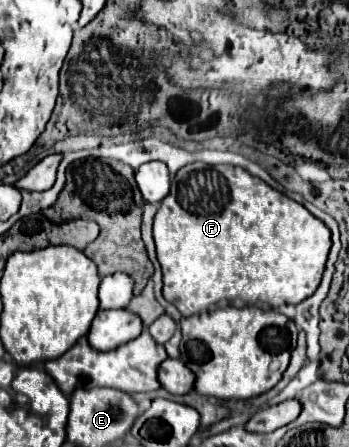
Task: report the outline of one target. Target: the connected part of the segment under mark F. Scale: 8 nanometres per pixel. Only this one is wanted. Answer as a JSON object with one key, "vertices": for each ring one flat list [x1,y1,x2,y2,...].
{"vertices":[[202,162,196,164,188,164,184,168,178,170,178,174,172,180,172,188,170,194,160,202,160,208,154,216,154,242,156,242,156,252,158,252,158,262,162,266,162,276,164,276,164,288,162,294,168,302,172,302,182,316,192,316,196,312,200,312,202,308,208,308,210,304,218,302,218,300,244,300,244,302,252,302,252,298,262,298,266,300,272,308,278,308,282,304,298,304,304,298,312,296,316,286,320,284,322,272,324,272,324,264,328,258,328,250,330,250,330,230,326,228,326,224,322,222,322,226,312,224,312,214,298,202,290,200,288,196,276,192,274,188,270,188,268,184,264,184,260,178,248,174,244,168,238,166,206,166]]}

